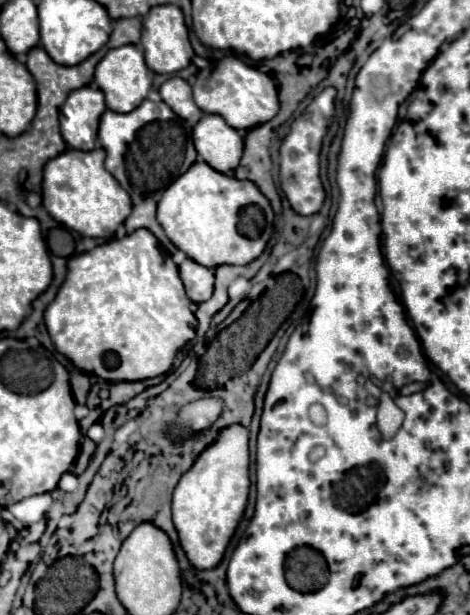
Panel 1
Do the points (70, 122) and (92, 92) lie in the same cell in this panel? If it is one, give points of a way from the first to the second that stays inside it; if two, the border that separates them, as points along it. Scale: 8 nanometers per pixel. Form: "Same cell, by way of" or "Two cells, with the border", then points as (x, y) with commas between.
Same cell, by way of (86, 108)

